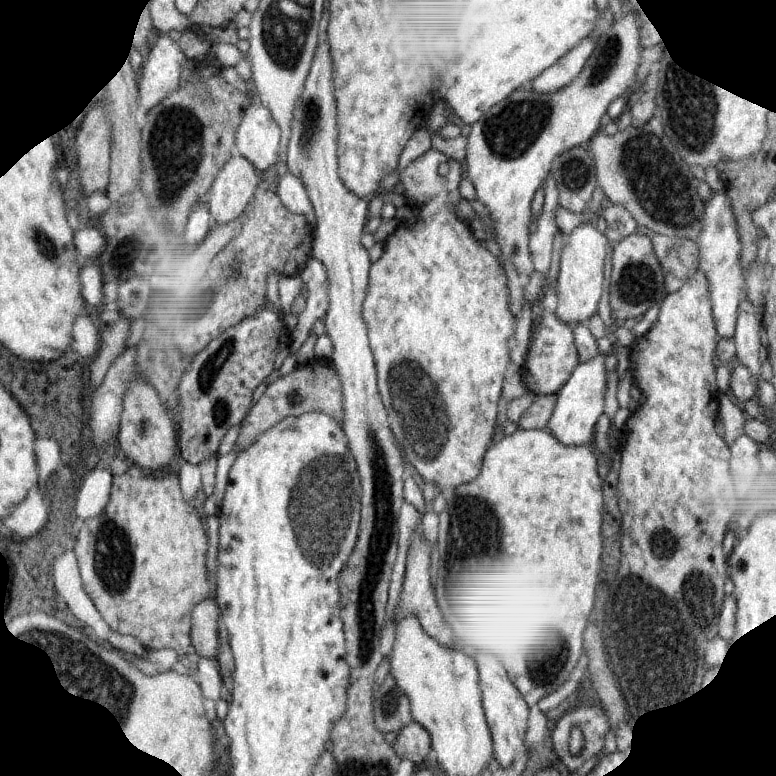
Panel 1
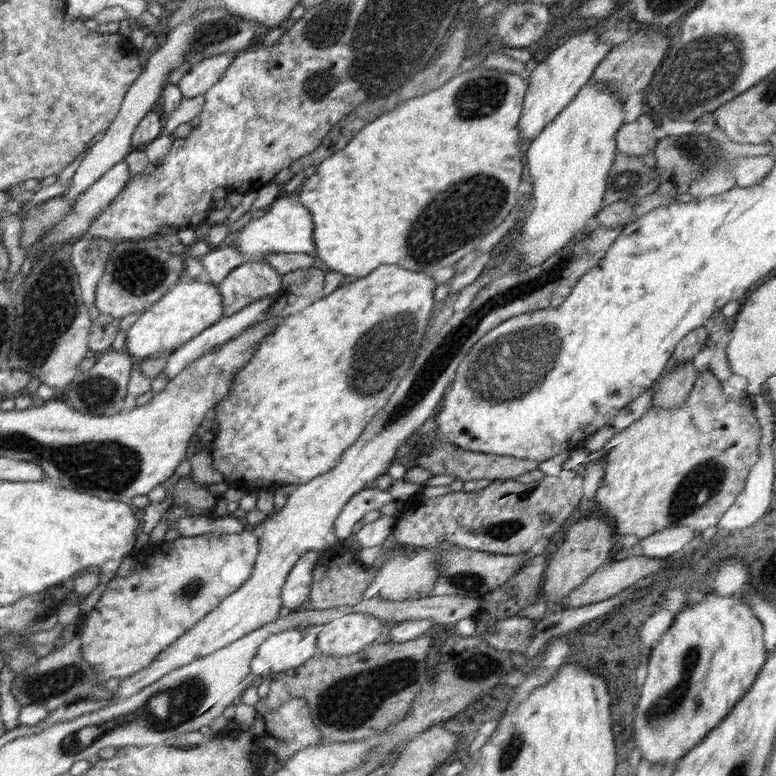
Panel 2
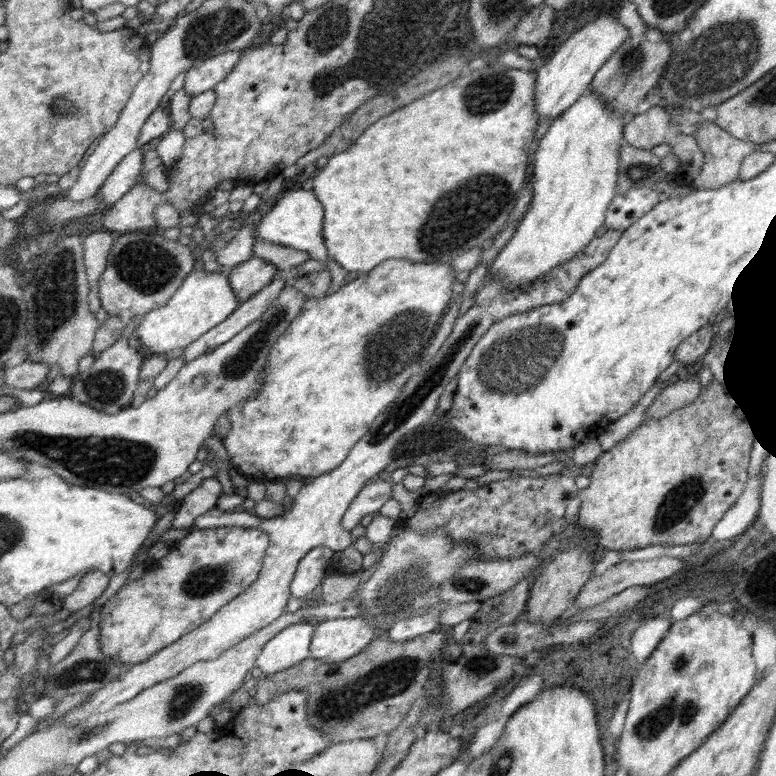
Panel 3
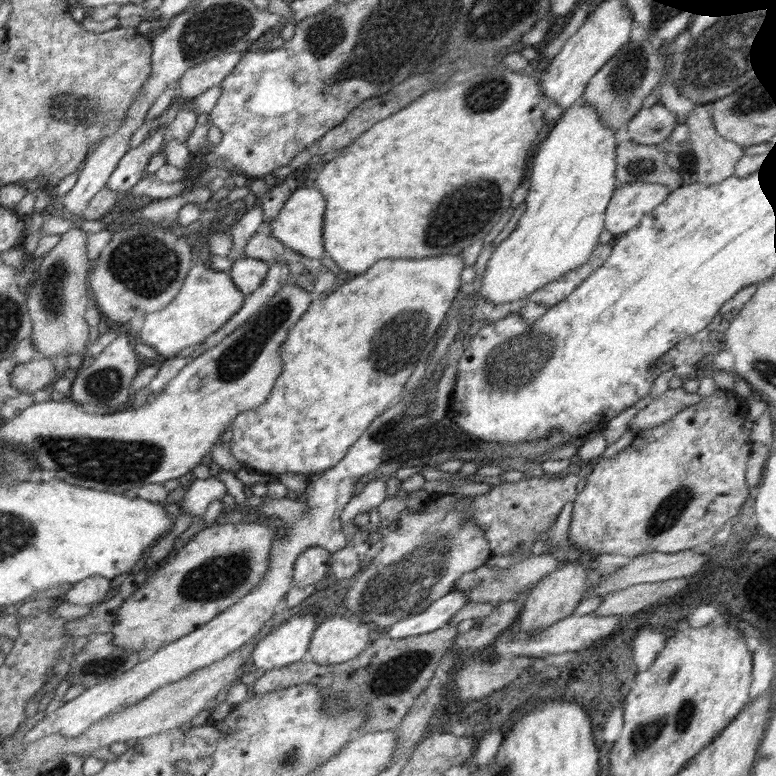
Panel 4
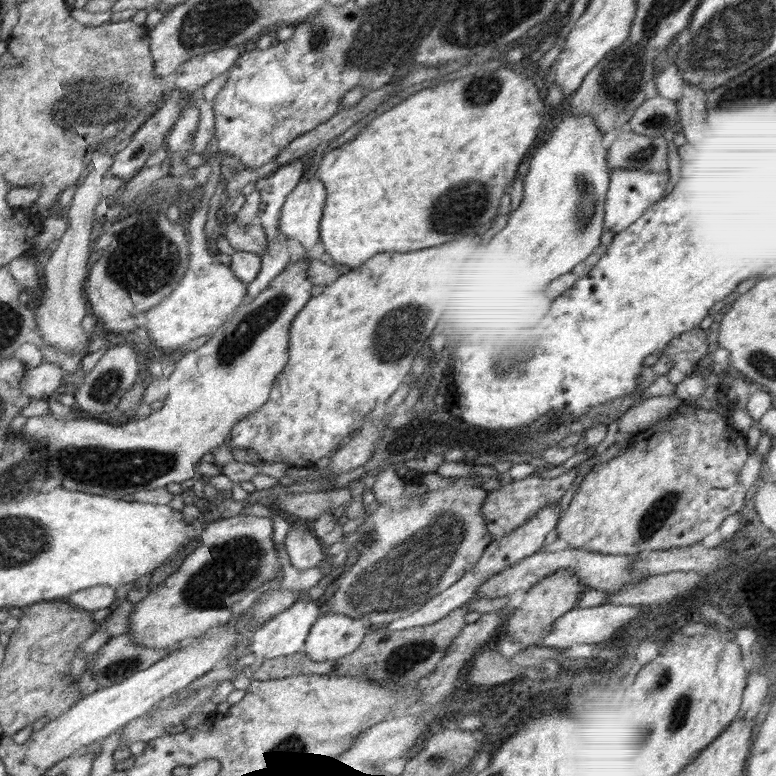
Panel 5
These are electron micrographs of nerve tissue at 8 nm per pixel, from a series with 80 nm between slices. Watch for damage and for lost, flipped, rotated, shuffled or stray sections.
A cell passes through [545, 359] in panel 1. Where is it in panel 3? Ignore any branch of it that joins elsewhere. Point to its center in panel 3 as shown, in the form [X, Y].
[251, 276]

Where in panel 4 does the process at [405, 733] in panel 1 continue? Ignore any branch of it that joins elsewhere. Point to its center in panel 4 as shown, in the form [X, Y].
[653, 125]

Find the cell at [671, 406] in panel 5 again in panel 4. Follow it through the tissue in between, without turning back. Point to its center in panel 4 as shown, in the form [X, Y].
[662, 408]

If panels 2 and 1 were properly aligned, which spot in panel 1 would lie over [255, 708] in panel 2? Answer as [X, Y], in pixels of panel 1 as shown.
[235, 69]

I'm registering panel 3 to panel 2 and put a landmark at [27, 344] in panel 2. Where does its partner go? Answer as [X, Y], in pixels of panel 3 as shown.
[35, 340]

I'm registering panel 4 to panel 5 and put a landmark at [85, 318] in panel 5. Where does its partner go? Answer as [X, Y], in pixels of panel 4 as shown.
[83, 312]

